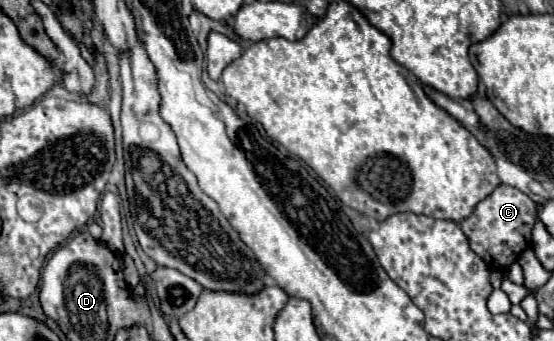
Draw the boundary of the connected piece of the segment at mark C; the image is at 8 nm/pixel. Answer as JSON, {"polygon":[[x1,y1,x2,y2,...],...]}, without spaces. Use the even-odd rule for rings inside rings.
{"polygon":[[501,184,475,206,475,210,469,218,465,218,461,222,461,230,469,238,471,250,491,270,505,272,513,262,519,260,523,250,527,250,527,246,531,246,531,232,533,232,533,226,537,220,535,210,537,210,537,204,529,198,529,194,525,194,513,186]]}

